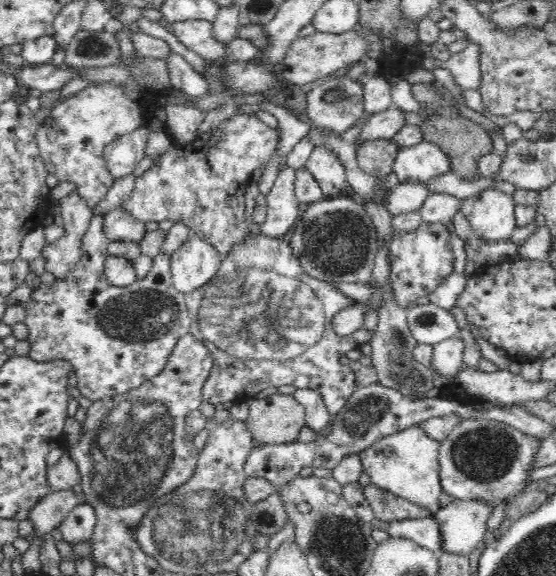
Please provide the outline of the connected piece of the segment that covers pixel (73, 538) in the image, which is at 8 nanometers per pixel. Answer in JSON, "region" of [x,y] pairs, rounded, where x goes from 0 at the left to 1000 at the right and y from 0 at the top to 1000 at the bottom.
{"region":[[[160,873],[135,878],[108,908],[112,934],[128,946],[137,941],[160,939],[174,910],[171,884]]]}

